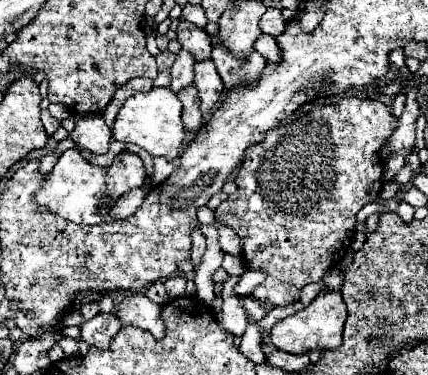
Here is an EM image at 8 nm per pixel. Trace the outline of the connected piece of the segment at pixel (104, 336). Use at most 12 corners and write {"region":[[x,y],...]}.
{"region":[[95,315],[81,327],[87,345],[109,349],[121,323]]}

